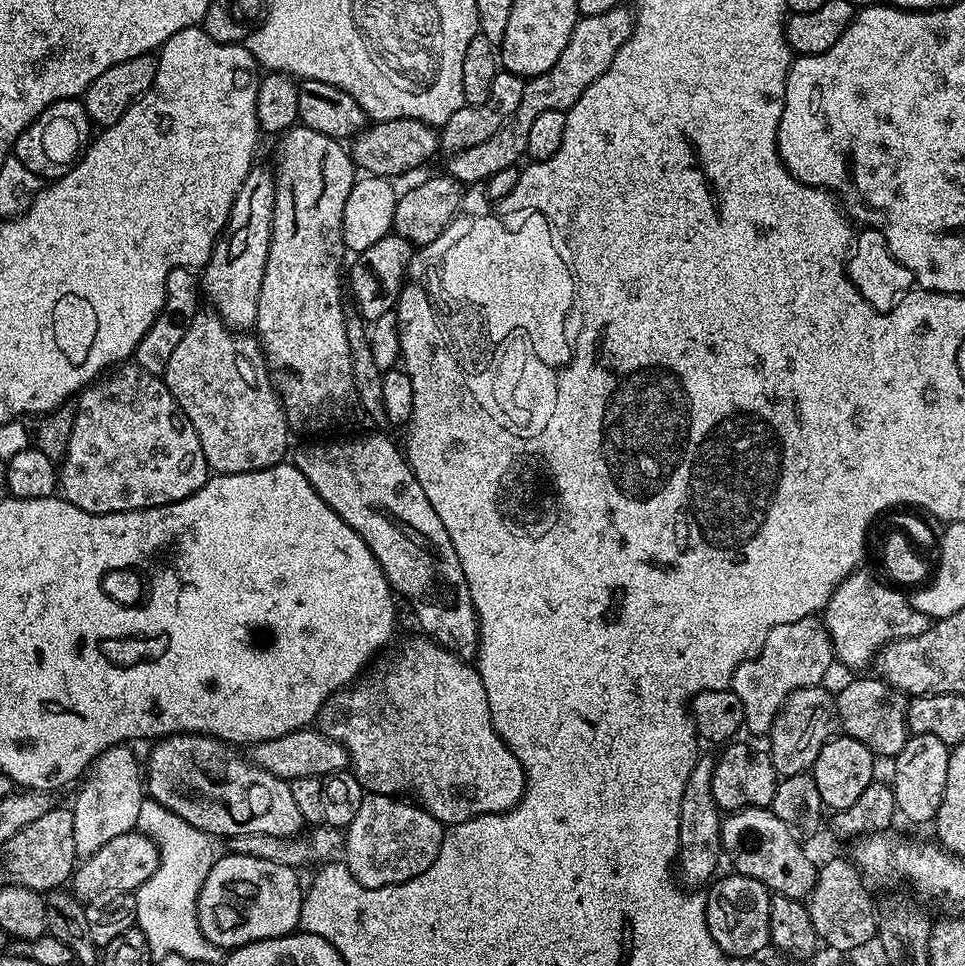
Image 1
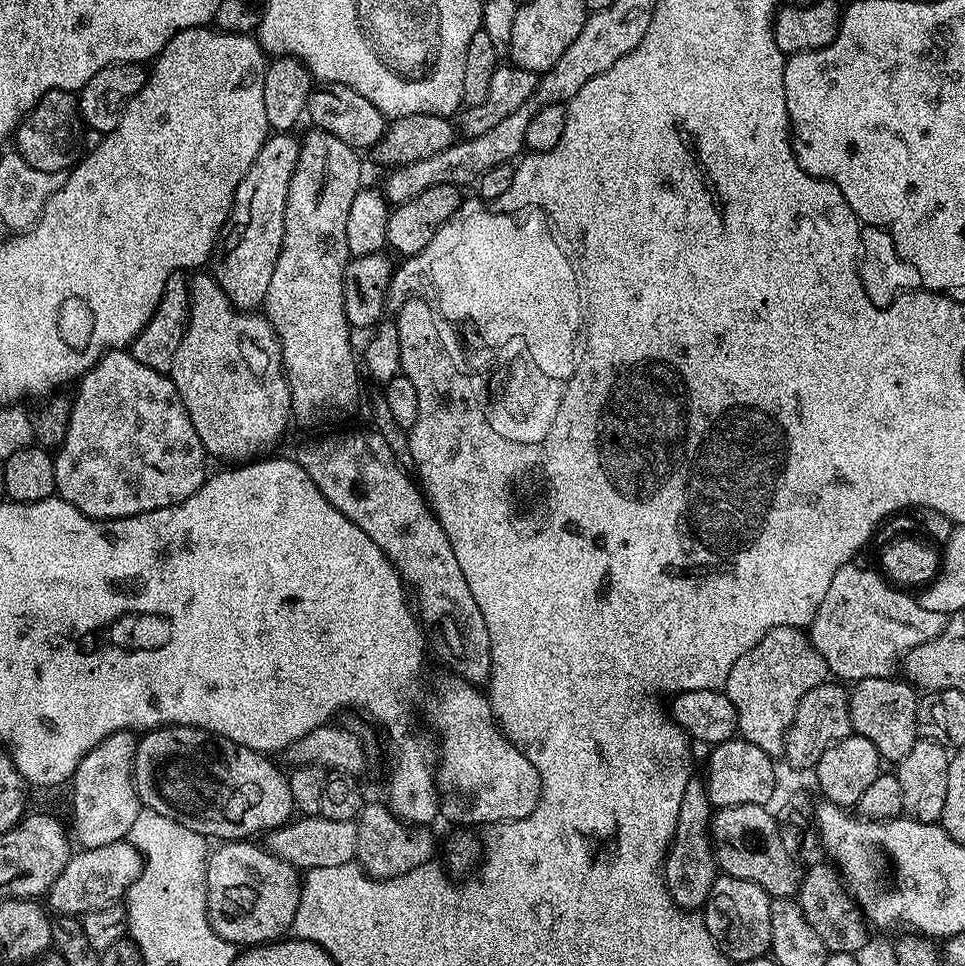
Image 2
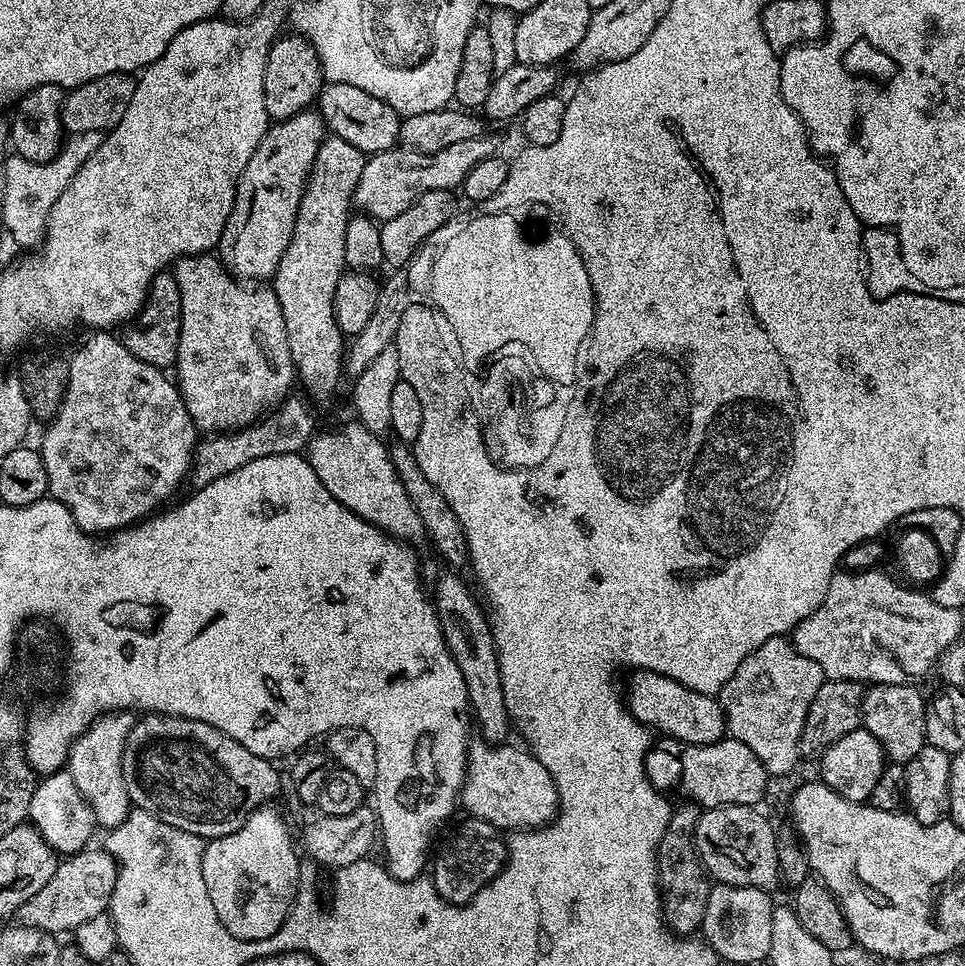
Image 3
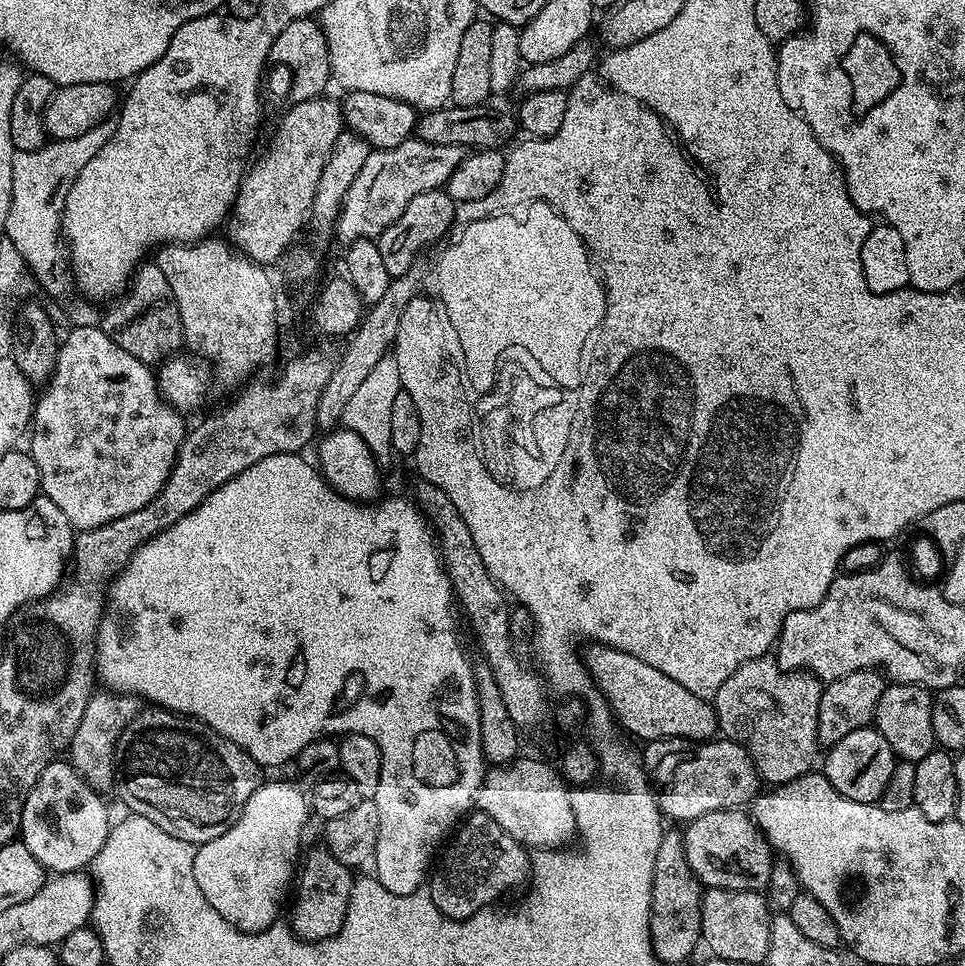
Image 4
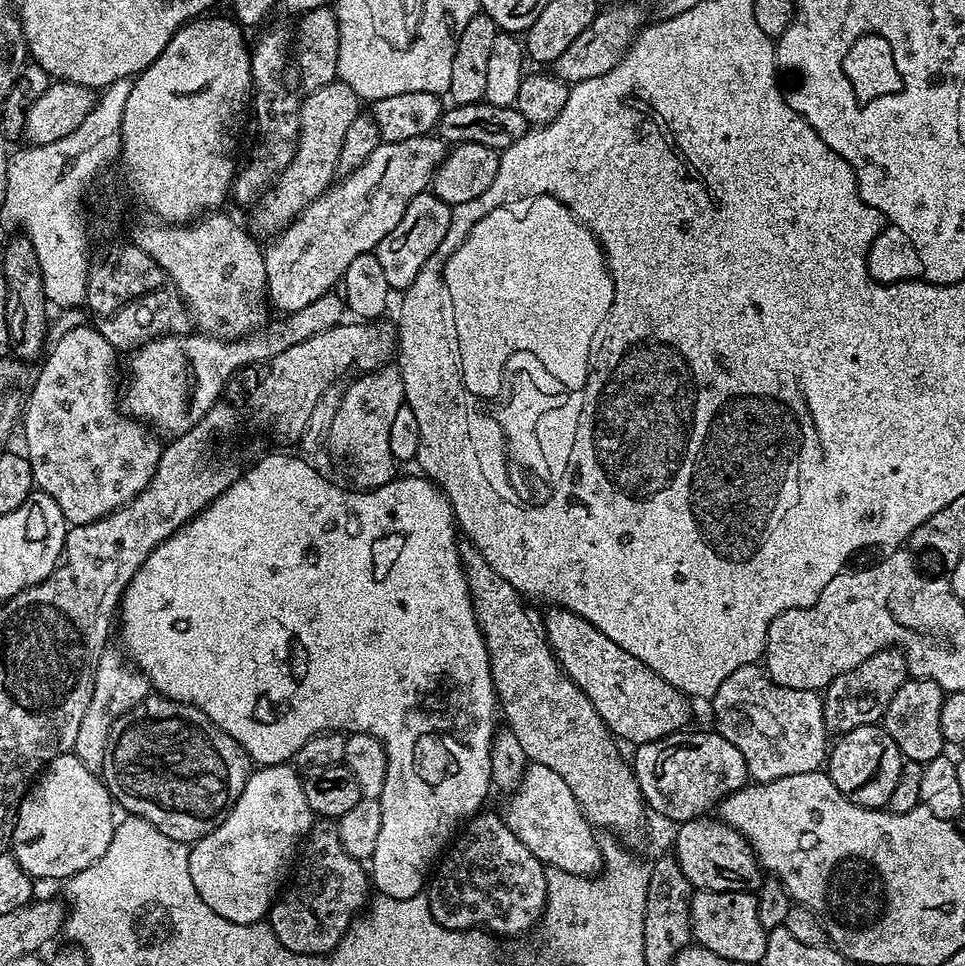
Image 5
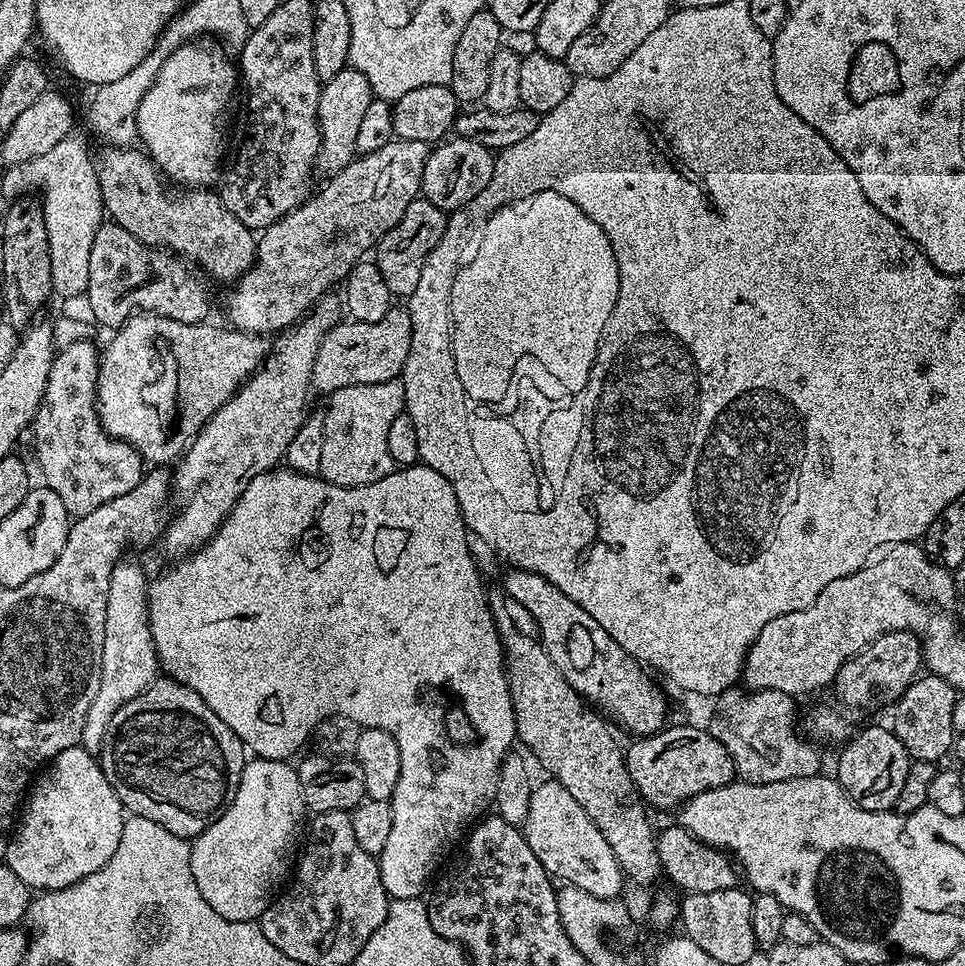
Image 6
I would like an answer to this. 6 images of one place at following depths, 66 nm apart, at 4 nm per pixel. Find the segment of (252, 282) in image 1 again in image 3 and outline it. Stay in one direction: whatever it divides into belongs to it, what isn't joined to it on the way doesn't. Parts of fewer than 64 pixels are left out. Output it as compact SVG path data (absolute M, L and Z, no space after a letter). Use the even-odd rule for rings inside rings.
M305 110L275 121L262 142L258 142L258 150L254 150L246 170L242 170L242 178L238 178L234 206L218 245L218 259L233 276L245 282L268 282L276 275L294 234L298 206L308 185L312 163L325 139L324 119L319 111Z

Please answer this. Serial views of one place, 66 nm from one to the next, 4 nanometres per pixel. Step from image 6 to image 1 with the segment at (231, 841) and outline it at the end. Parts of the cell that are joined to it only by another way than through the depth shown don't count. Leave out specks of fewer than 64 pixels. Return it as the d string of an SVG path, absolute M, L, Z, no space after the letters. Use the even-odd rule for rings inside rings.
M235 854L227 857L228 864L213 863L208 872L202 890L196 896L196 917L202 934L210 943L221 950L241 948L250 942L258 942L266 938L286 936L289 932L297 931L300 922L300 911L304 901L304 892L297 869L282 866L278 862L270 862L266 858L253 856L238 856Z

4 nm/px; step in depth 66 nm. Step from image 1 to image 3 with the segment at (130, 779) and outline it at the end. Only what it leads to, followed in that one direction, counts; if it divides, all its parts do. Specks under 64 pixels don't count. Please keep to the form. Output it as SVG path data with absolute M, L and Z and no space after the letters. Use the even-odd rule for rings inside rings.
M128 712L101 716L76 739L72 744L72 752L68 755L66 771L74 778L74 786L78 786L78 790L84 795L97 825L104 830L116 828L128 817L130 811L128 791L122 774L124 747L134 723L133 717L130 717Z

